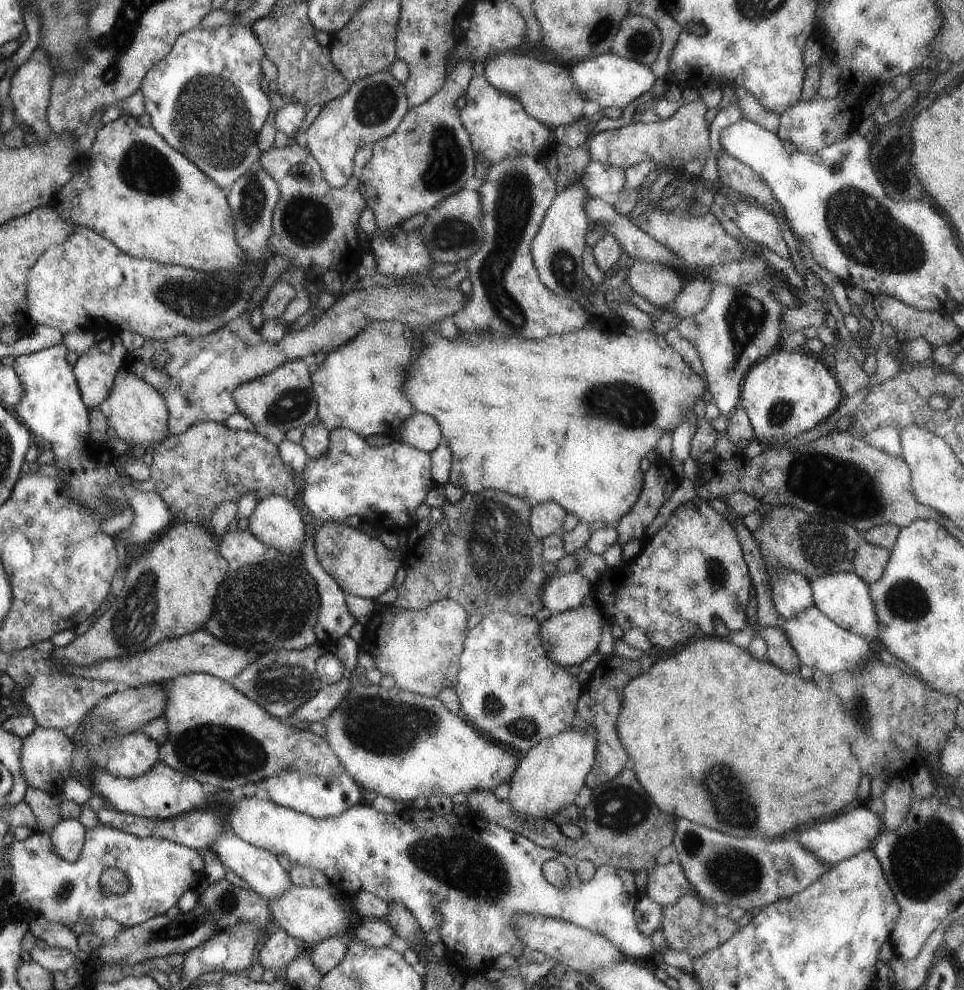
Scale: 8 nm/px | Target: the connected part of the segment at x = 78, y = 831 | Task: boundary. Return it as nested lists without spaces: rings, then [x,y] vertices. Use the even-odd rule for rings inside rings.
[[[59,819],[47,832],[53,852],[67,862],[77,860],[83,848],[84,829],[78,819]]]

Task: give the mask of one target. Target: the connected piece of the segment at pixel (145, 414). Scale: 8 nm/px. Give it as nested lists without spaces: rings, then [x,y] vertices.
[[[123,367],[115,373],[111,390],[103,401],[107,404],[106,424],[115,430],[117,438],[133,447],[139,445],[145,451],[152,451],[159,442],[163,442],[168,434],[168,410],[163,396],[146,382],[139,380],[135,374],[127,372]]]

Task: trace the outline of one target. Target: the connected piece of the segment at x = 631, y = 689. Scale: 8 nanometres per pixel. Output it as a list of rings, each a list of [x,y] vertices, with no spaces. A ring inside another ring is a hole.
[[[711,635],[701,637],[695,642],[688,641],[677,652],[661,658],[648,666],[641,674],[632,678],[621,690],[621,708],[615,718],[615,732],[621,746],[625,749],[627,758],[631,760],[631,770],[637,778],[641,788],[651,798],[653,804],[665,814],[677,819],[687,819],[693,824],[700,824],[705,828],[728,834],[729,836],[763,836],[763,838],[782,838],[784,833],[808,826],[811,820],[819,820],[823,816],[831,816],[845,808],[856,798],[861,768],[857,758],[851,754],[849,748],[849,732],[845,730],[845,712],[841,700],[829,692],[819,690],[813,681],[803,679],[798,672],[783,672],[777,666],[769,664],[767,660],[753,658],[745,649],[737,647],[728,638]]]

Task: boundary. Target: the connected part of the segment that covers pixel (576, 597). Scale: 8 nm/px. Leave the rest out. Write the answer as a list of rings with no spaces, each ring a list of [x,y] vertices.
[[[575,571],[561,576],[549,576],[541,590],[541,604],[554,615],[575,608],[590,591],[590,584]]]

